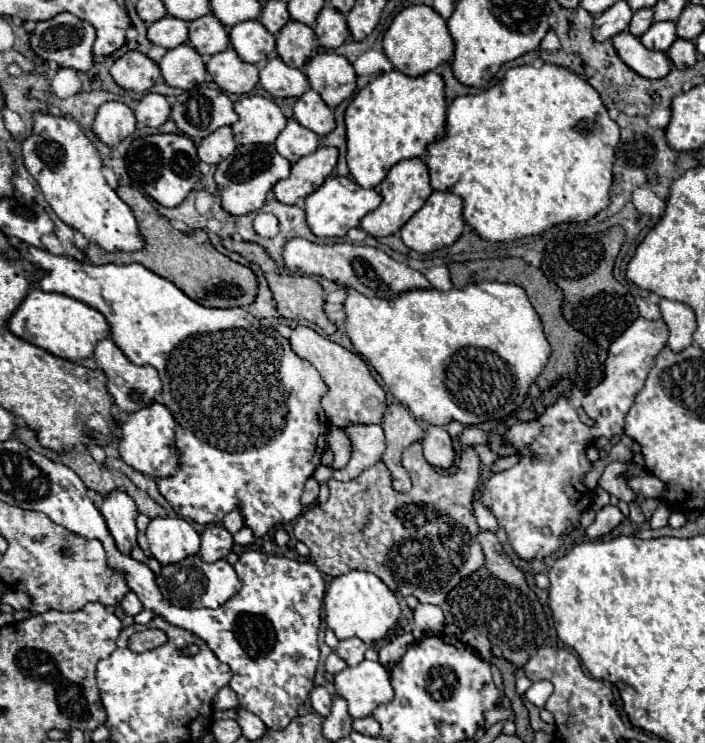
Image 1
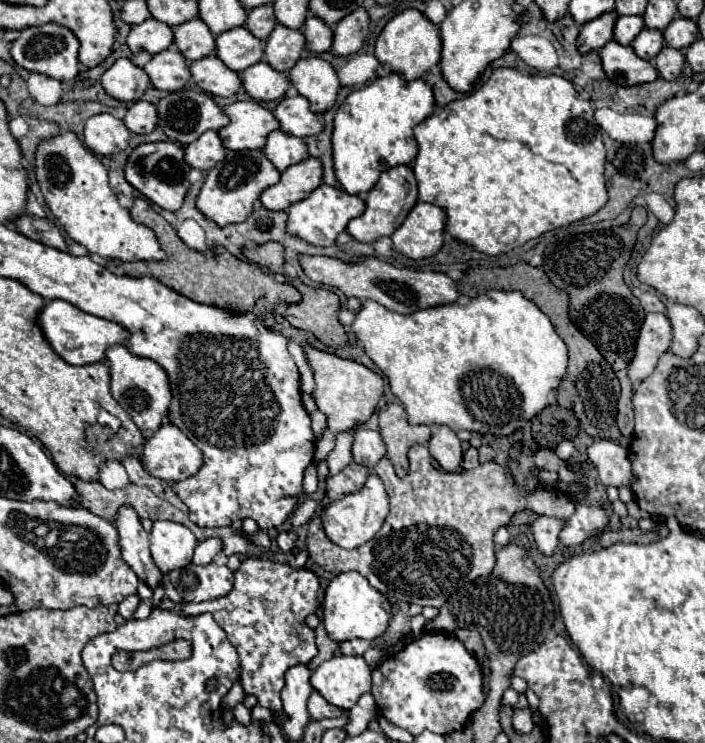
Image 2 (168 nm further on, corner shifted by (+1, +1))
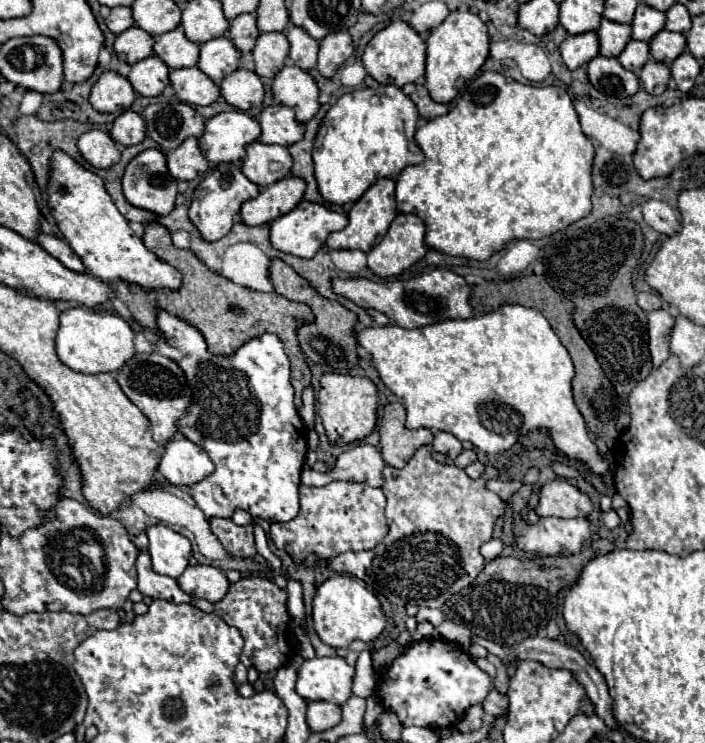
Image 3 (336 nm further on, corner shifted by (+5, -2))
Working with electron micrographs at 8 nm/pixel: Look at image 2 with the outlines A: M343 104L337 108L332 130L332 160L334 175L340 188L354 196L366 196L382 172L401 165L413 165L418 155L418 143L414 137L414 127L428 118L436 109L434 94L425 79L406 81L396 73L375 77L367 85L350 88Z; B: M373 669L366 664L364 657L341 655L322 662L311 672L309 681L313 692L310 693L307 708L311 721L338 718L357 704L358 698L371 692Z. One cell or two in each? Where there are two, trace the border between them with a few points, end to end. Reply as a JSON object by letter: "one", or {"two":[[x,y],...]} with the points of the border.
{"A":"one","B":{"two":[[314,690],[327,701],[337,705],[344,711]]}}

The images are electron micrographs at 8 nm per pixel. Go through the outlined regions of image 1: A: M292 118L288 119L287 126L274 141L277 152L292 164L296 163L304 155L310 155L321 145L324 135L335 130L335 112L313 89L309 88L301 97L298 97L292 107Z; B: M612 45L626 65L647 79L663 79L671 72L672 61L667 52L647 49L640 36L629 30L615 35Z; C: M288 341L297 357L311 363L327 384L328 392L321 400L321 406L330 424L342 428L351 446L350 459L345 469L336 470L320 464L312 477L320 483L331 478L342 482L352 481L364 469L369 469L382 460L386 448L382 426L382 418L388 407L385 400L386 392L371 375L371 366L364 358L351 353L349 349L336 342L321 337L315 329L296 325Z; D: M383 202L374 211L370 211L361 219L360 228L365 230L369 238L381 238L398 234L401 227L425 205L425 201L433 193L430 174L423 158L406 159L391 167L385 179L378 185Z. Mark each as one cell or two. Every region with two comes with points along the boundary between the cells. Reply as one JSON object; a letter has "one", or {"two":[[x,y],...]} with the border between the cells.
{"A":{"two":[[291,118],[294,118],[321,138]]},"B":"one","C":{"two":[[381,424],[351,422],[341,427]]},"D":"one"}

